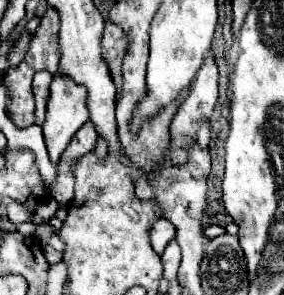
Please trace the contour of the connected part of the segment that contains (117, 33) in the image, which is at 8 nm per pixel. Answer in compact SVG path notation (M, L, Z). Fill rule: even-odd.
M105 23L101 49L103 49L103 59L107 61L109 71L113 75L113 81L119 87L121 85L121 59L123 59L123 53L127 51L127 37L119 29L119 25Z

